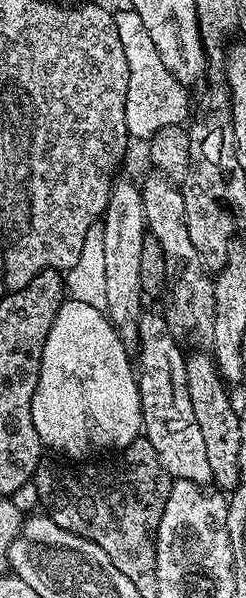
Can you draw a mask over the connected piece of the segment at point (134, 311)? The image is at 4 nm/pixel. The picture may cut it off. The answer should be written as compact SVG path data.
M120 177L113 181L112 191L108 196L108 206L102 215L102 229L103 243L106 247L106 304L108 305L106 313L123 342L132 344L136 342L138 336L138 324L142 313L140 301L145 297L142 292L142 275L138 273L138 263L142 260L142 244L146 237L146 227L144 225L144 205L140 195L140 186L137 183L127 182L126 179Z

